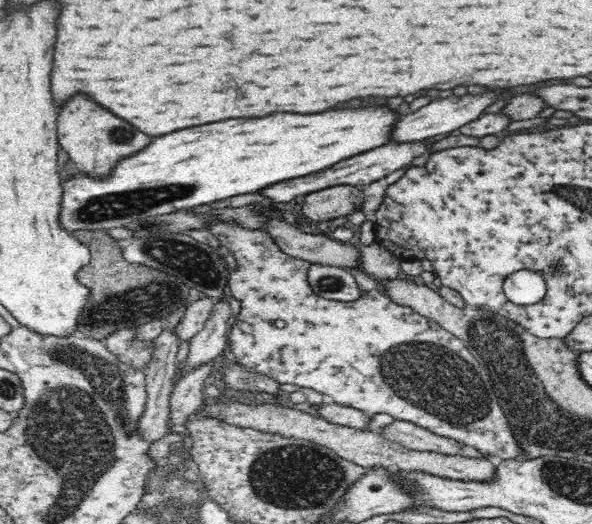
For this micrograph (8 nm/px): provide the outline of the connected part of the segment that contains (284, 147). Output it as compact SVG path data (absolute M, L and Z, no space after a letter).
M382 106L344 110L334 108L322 114L300 116L300 114L272 114L260 120L226 120L212 122L196 128L184 128L168 136L154 138L140 152L126 156L116 162L114 170L104 178L93 178L88 174L74 174L68 180L62 178L62 209L60 227L73 231L101 231L125 228L131 223L147 220L158 214L172 214L176 210L194 209L227 198L265 190L281 181L301 178L330 168L332 164L382 146L390 138L390 128L396 122L396 114Z

